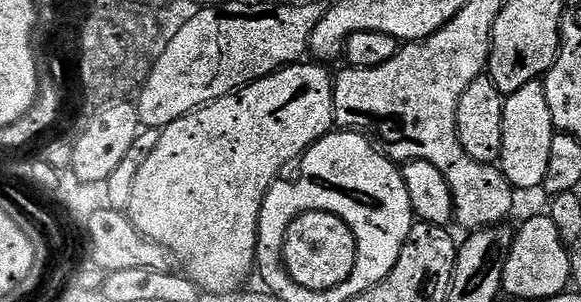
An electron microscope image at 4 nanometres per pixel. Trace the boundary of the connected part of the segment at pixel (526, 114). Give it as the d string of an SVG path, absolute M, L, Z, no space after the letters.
M533 80L528 82L528 86L520 86L520 90L505 97L505 101L504 146L500 161L502 174L515 190L541 189L546 182L548 157L552 150L552 138L556 134L552 110L546 97L546 85L542 80Z

